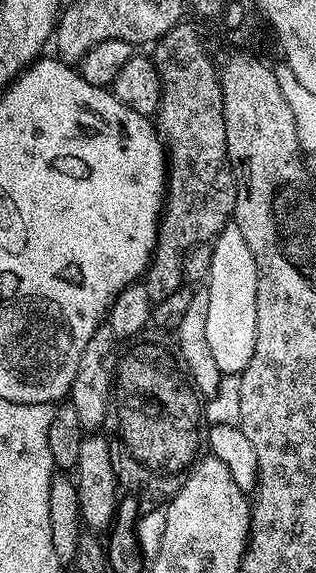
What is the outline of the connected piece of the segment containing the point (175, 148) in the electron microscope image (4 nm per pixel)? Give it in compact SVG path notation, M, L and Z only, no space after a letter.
M181 22L159 37L153 45L153 59L159 77L163 79L163 93L159 99L157 131L167 154L167 190L159 218L159 233L155 249L142 284L149 290L152 302L169 298L173 290L184 287L183 259L188 250L198 244L214 241L235 214L235 175L231 173L231 160L225 142L225 114L223 91L219 85L216 61L211 61L199 32L188 22Z

